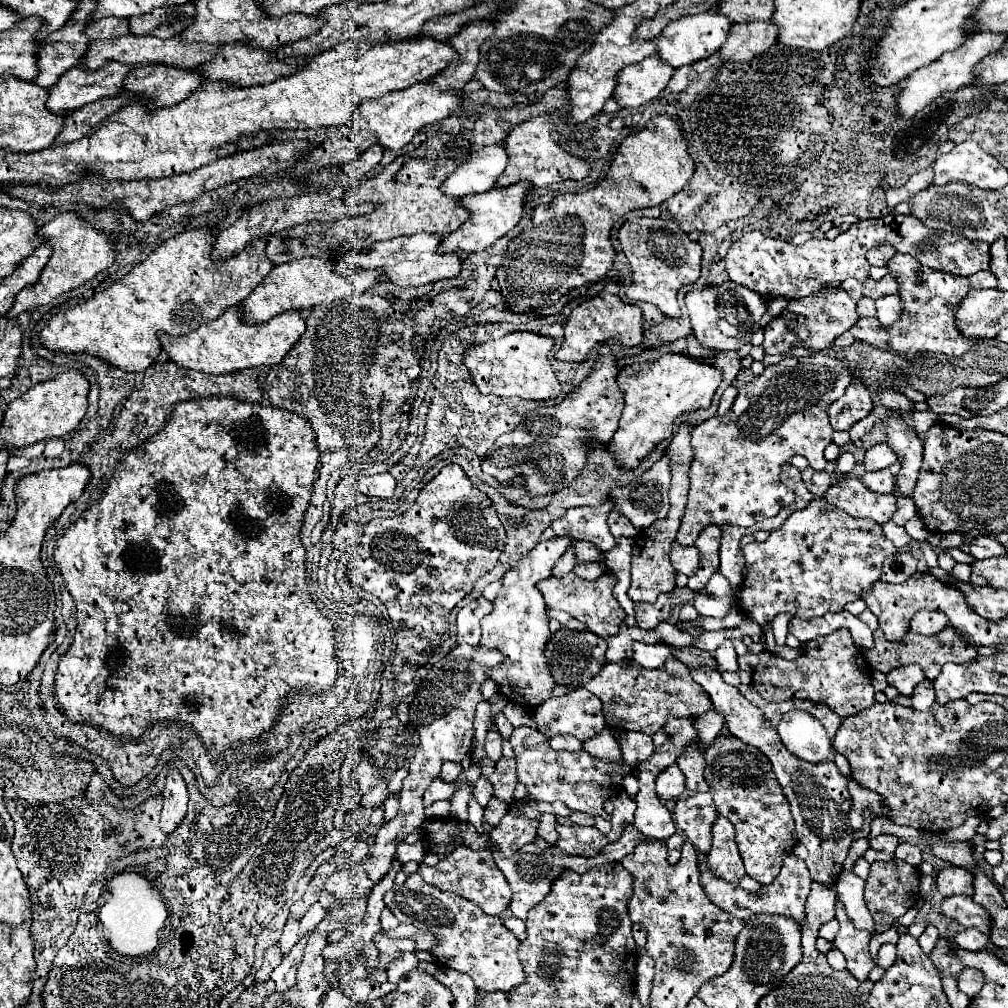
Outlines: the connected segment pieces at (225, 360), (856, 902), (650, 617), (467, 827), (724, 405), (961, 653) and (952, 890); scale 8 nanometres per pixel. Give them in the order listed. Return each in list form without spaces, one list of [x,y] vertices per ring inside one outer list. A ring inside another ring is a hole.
[[[233,306],[225,310],[217,320],[203,324],[199,330],[187,336],[171,338],[169,334],[161,332],[161,348],[167,354],[167,358],[181,368],[229,374],[229,372],[239,372],[263,364],[265,366],[279,364],[281,358],[301,338],[301,332],[303,332],[303,316],[297,310],[287,310],[277,318],[271,318],[271,322],[251,326],[241,322],[239,306]]]
[[[841,872],[837,878],[837,894],[841,896],[841,902],[845,906],[847,916],[859,930],[867,930],[869,934],[875,934],[873,930],[873,918],[865,906],[864,900],[865,880],[851,872]]]
[[[659,594],[653,604],[637,602],[635,604],[635,620],[639,628],[651,630],[661,622],[667,622],[671,618],[671,606],[669,606],[669,594]]]
[[[455,816],[445,818],[427,818],[423,822],[423,840],[427,842],[425,848],[431,854],[437,854],[439,858],[447,858],[455,846],[467,846],[471,850],[485,850],[487,848],[487,836],[493,830],[489,822],[483,820],[485,834],[479,834],[475,826],[471,826],[467,820],[459,820]],[[457,836],[461,842],[455,842]]]
[[[729,386],[729,388],[723,392],[723,396],[721,396],[721,400],[719,400],[719,412],[717,412],[719,416],[725,416],[725,414],[729,412],[735,396],[737,396],[737,388],[735,388],[735,386]]]
[[[945,626],[945,630],[937,636],[919,636],[919,634],[913,634],[911,630],[907,630],[905,638],[901,638],[901,642],[889,642],[885,640],[885,636],[881,634],[881,630],[877,628],[873,632],[873,648],[865,652],[865,658],[869,662],[869,666],[873,670],[879,670],[879,672],[889,672],[897,666],[905,666],[905,664],[917,664],[921,666],[921,670],[925,670],[925,676],[929,680],[935,680],[935,674],[941,672],[941,666],[945,662],[969,662],[973,658],[977,658],[977,648],[975,646],[969,646],[969,642],[965,642],[965,638],[961,638],[961,634],[957,634],[957,630],[953,630],[951,626]]]
[[[947,866],[937,874],[937,890],[943,896],[973,896],[973,872],[961,866]]]

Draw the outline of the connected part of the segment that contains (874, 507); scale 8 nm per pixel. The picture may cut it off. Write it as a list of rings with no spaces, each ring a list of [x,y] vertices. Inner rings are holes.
[[[841,478],[829,486],[825,500],[855,518],[871,518],[877,524],[889,522],[897,510],[897,498],[893,494],[875,494],[857,478]]]

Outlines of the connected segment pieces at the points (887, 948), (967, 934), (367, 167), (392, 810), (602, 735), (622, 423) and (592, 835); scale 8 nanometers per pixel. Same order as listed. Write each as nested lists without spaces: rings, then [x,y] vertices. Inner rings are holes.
[[[885,944],[879,948],[879,956],[877,956],[877,966],[881,968],[889,968],[895,962],[895,944]]]
[[[969,928],[959,930],[953,940],[955,940],[957,946],[961,946],[961,948],[965,948],[965,950],[973,950],[973,952],[977,952],[977,950],[981,950],[983,946],[989,944],[989,936],[987,936],[987,934],[981,934],[979,930],[969,930]]]
[[[377,144],[369,146],[355,160],[343,164],[343,172],[347,176],[351,176],[351,178],[363,178],[363,176],[367,176],[379,164],[381,156],[383,156],[383,146],[377,146]]]
[[[389,796],[387,800],[385,800],[385,804],[383,804],[384,810],[384,821],[389,822],[395,814],[397,814],[397,810],[399,810],[399,798],[397,796]]]
[[[605,728],[595,738],[583,742],[583,750],[587,750],[589,754],[593,754],[593,756],[605,760],[605,762],[611,762],[611,754],[617,754],[619,744],[613,738],[613,732]]]
[[[665,354],[653,364],[643,362],[623,368],[617,376],[617,384],[625,396],[625,406],[619,418],[619,428],[607,444],[607,450],[613,452],[623,470],[637,468],[659,442],[671,438],[671,424],[677,416],[709,408],[719,382],[721,372],[717,368],[681,354]]]
[[[557,824],[559,840],[557,846],[573,856],[597,856],[599,850],[609,844],[605,834],[599,834],[597,828],[585,828],[585,826],[563,826]]]

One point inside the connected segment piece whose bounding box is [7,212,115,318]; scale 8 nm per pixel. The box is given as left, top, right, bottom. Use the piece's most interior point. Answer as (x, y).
(78, 252)

